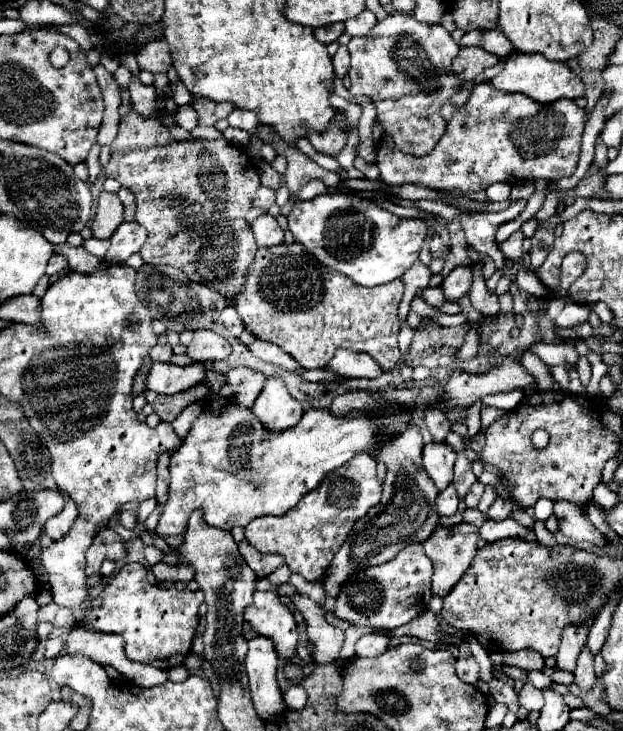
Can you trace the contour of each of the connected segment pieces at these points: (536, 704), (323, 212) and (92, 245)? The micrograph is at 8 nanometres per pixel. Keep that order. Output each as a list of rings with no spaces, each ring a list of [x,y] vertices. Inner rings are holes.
[[[526,683],[522,687],[522,691],[518,693],[518,703],[520,703],[520,707],[524,707],[528,711],[540,711],[544,705],[542,691],[538,691],[532,683]]]
[[[318,195],[310,201],[294,203],[288,215],[288,227],[296,241],[300,241],[312,255],[324,265],[350,277],[354,283],[364,287],[384,285],[404,275],[414,261],[418,261],[420,247],[426,239],[426,223],[422,219],[400,219],[386,209],[380,209],[374,201],[352,197],[352,195]]]
[[[88,239],[88,241],[84,241],[84,249],[88,251],[88,253],[92,253],[92,255],[96,255],[98,259],[104,259],[106,257],[106,251],[108,251],[108,241],[100,241],[100,239]]]

